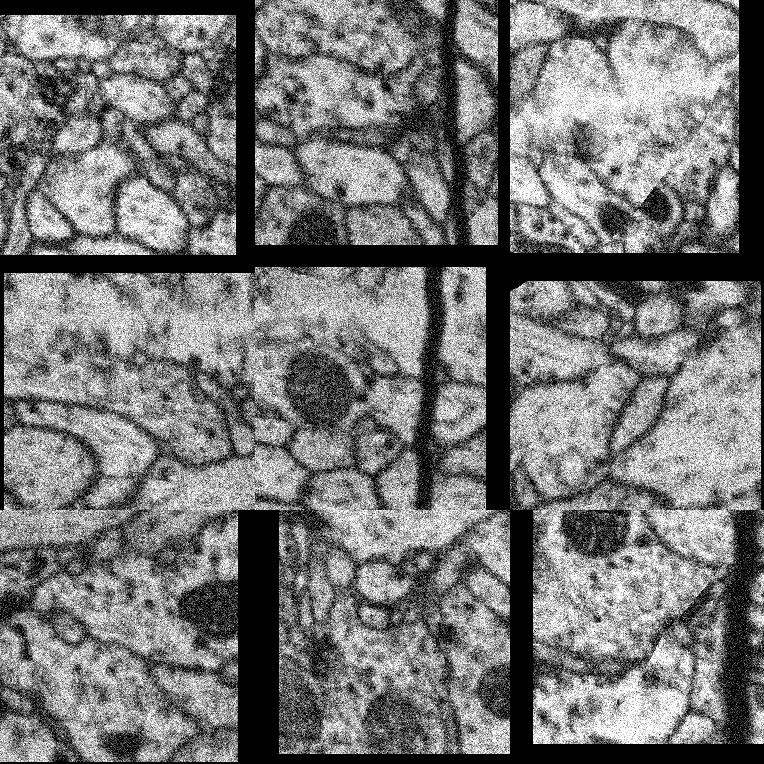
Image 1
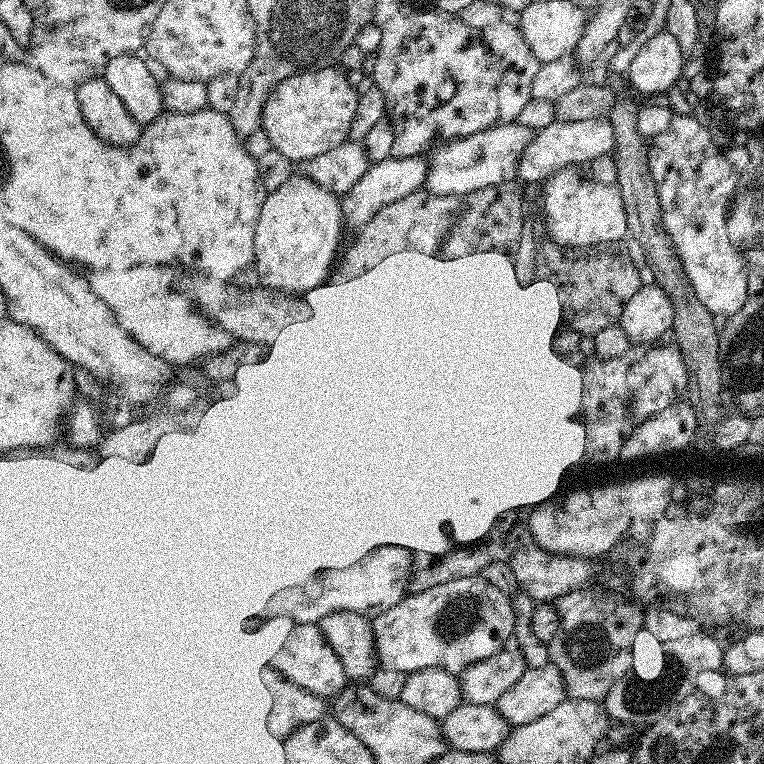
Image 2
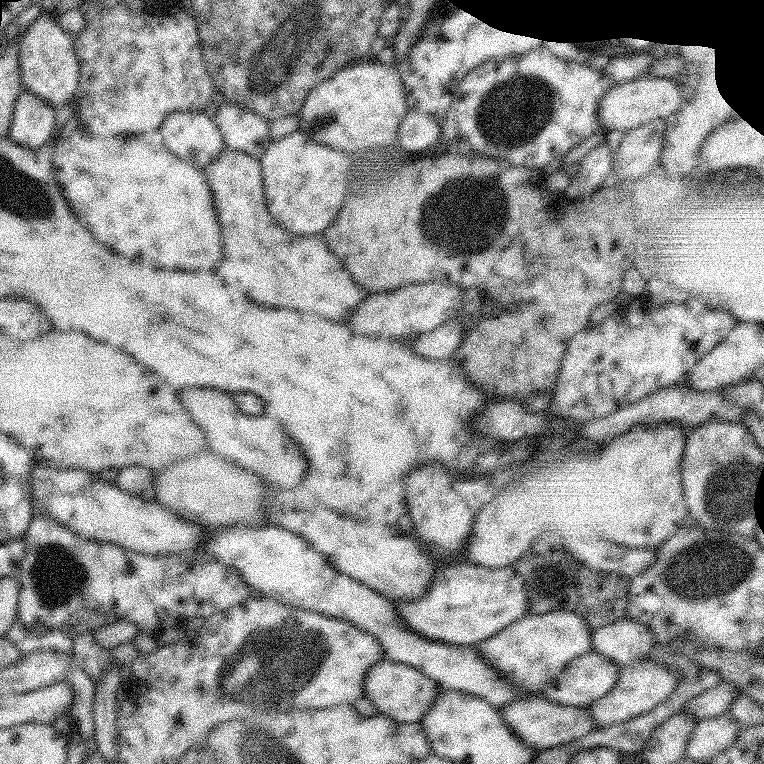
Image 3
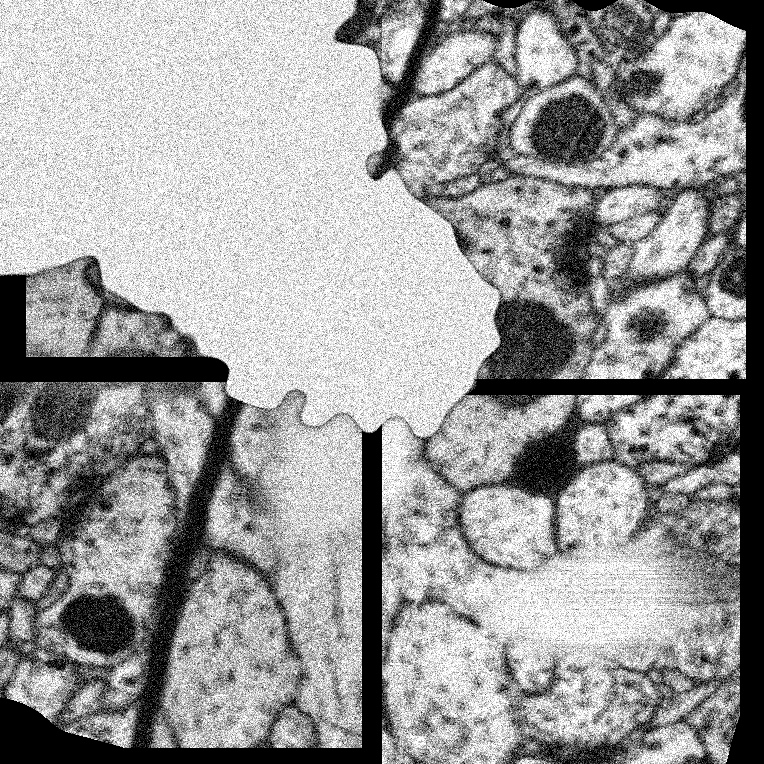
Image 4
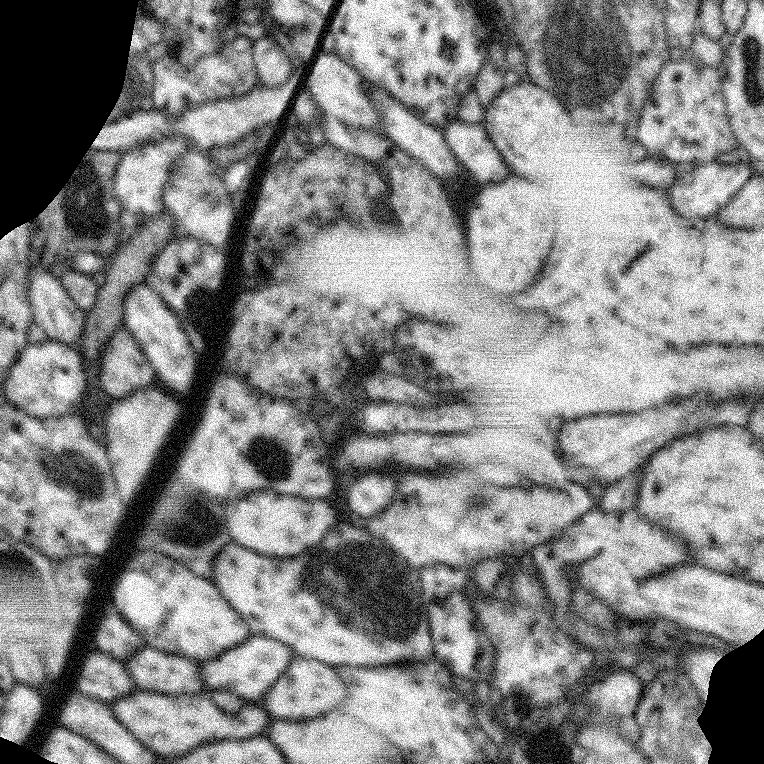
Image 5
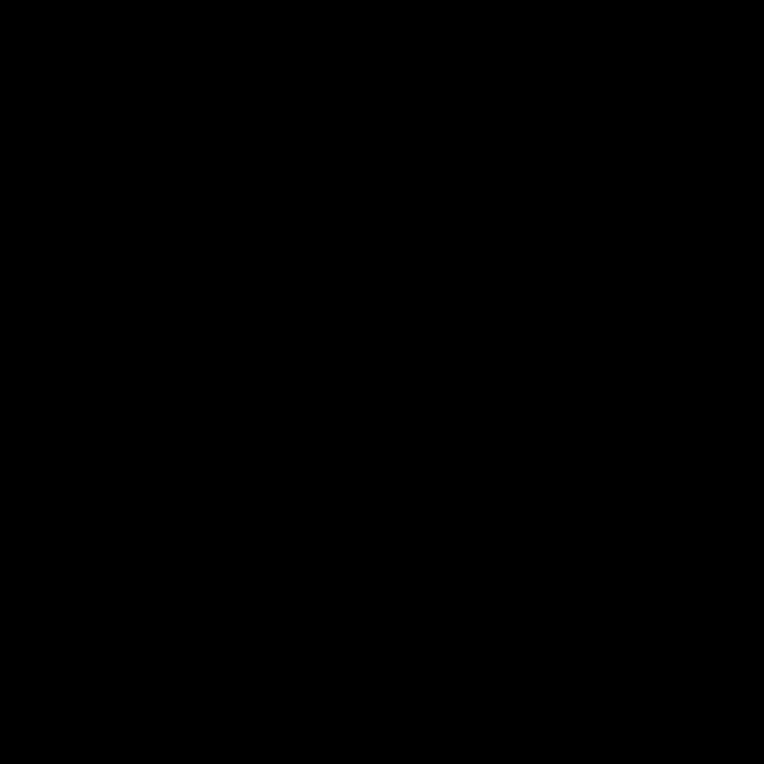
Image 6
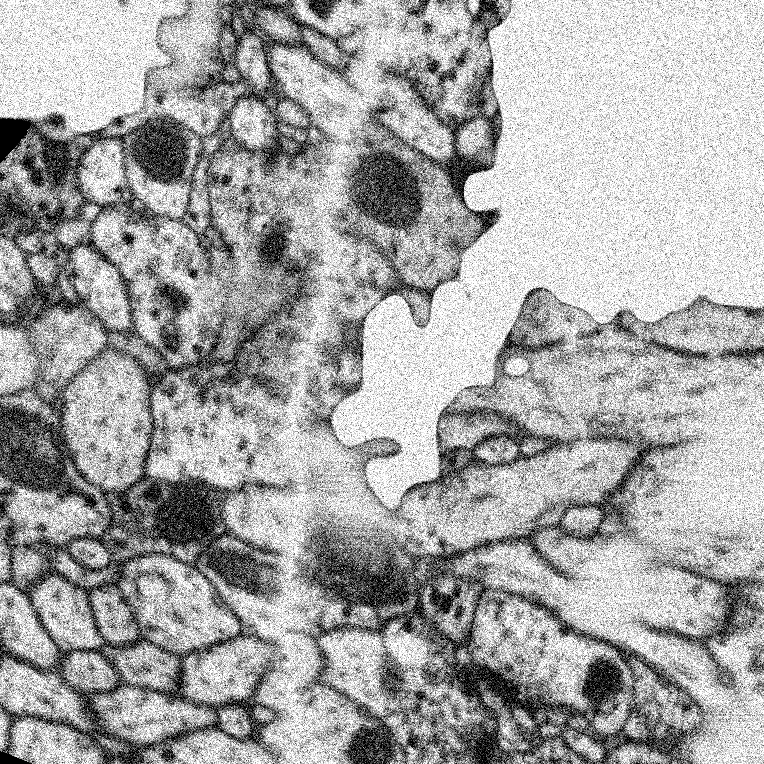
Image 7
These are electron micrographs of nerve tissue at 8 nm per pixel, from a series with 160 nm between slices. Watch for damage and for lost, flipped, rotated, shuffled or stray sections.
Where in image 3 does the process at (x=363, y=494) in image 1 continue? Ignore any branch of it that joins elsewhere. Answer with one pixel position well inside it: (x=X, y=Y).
(x=596, y=761)

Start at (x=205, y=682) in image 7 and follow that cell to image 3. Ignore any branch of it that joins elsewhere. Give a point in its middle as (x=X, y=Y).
(x=459, y=728)

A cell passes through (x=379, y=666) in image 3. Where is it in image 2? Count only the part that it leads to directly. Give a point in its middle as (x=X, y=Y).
(x=298, y=652)

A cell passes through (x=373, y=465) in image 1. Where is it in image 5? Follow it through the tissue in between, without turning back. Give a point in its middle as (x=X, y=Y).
(x=156, y=672)

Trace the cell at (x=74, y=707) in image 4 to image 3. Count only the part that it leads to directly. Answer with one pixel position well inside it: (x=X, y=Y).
(x=4, y=559)

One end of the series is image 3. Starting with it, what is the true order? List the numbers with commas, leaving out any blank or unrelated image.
3, 4, 7, 5, 2, 1

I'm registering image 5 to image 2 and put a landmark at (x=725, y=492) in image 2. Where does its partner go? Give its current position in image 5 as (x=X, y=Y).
(x=56, y=425)

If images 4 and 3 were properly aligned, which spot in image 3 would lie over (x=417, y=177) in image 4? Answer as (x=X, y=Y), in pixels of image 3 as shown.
(x=587, y=362)

